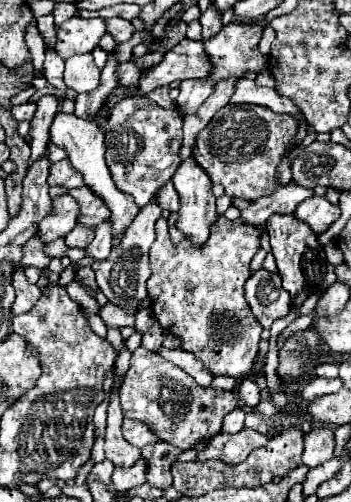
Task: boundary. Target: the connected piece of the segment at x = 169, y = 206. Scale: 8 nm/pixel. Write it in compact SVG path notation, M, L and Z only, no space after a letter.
M172 182L164 184L164 186L156 192L154 198L156 198L156 202L158 202L158 206L160 206L162 210L176 212L176 210L180 208L180 196L178 196L178 192L176 192L176 188L174 188Z

